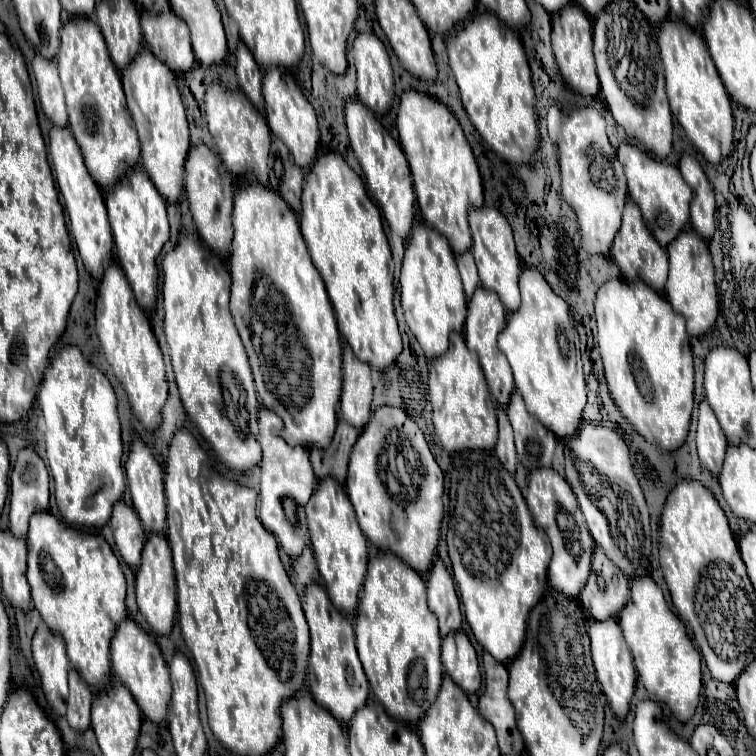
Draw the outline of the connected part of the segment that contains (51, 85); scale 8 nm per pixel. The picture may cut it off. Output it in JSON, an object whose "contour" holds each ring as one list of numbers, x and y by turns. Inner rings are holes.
{"contour":[[37,54,33,58,33,72,45,116,53,120,55,126,67,126,67,106,65,106,65,94,59,80,57,64]]}

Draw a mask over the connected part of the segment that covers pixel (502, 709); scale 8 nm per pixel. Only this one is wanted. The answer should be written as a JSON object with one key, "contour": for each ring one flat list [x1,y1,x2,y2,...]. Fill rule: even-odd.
{"contour":[[483,654,485,668,485,692,479,698,479,714,489,720,497,732,501,754,521,752,525,748,523,736,517,728,515,710,507,700,507,668,491,654]]}

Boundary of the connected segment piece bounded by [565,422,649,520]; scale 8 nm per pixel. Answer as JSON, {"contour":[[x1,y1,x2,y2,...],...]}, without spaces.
{"contour":[[581,422,577,434,565,440,565,460,567,460,565,476,567,476,567,480,569,480,569,484,571,484,573,488,579,488,579,474,577,474,577,470,573,468,571,454,573,454,577,460,581,460,581,462,591,464,603,478,607,478,611,484,617,484,623,492,629,492,629,494,633,496,633,500,635,500,635,506,639,506,641,520,649,520,645,496,643,496,643,490,641,490,639,480,635,478,635,472,633,472,633,466,631,466,629,448,627,448,625,440,623,440,619,434,615,434,611,428,595,426,595,424,591,424,591,422]]}

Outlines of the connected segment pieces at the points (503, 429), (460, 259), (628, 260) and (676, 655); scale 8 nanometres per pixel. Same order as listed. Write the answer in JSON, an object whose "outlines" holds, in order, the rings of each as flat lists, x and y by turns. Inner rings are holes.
{"outlines":[[[499,406,497,420,499,420,499,440,495,446,495,454,503,462,503,466,507,466,507,470,511,470,511,474,513,474,515,466,517,466,517,452,515,452,513,428,511,428,511,422,507,418,505,406]],[[471,252,459,254,457,256,457,266,459,266,459,272,461,272,465,294,467,294,467,298,471,298,473,290,479,286,479,274,477,274,477,266,475,266,473,254]],[[627,200,625,210,623,210,623,224,613,240,613,248,611,248,611,260,619,266,621,276,627,280,635,280,635,278,643,278,643,282,647,282,653,290,663,292,663,286,667,282,667,274,669,274,669,262,667,262,667,252,665,248,655,240,655,236,647,230,641,210,633,200]],[[639,576,631,584,631,602,619,614,619,626,633,652,639,680,649,694,665,702,681,722,689,720,699,704,701,656,687,636,685,624,669,610,661,588,651,576]]]}

